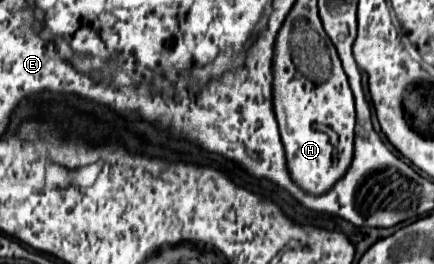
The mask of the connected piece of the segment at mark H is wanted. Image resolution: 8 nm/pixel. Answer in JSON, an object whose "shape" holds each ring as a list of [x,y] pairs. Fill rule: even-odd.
{"shape":[[[288,16],[284,26],[278,32],[276,48],[274,48],[274,112],[280,126],[282,144],[286,150],[286,162],[290,170],[290,178],[296,182],[300,190],[312,196],[322,196],[334,188],[334,184],[348,172],[354,158],[354,96],[348,86],[348,78],[342,70],[340,60],[332,62],[332,76],[316,84],[300,74],[292,62],[290,54],[290,34],[292,34],[294,18]],[[324,126],[332,128],[338,134],[338,152],[342,162],[334,162],[334,146],[330,134],[324,132]]]}

